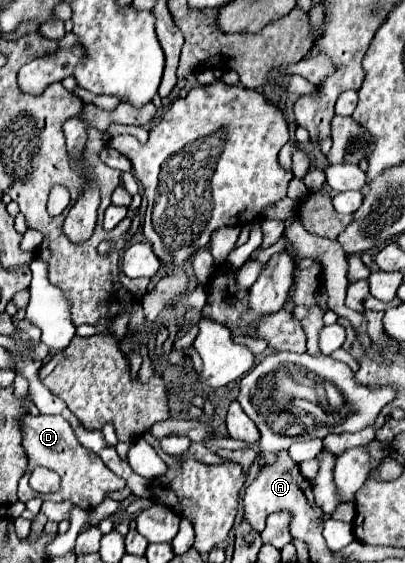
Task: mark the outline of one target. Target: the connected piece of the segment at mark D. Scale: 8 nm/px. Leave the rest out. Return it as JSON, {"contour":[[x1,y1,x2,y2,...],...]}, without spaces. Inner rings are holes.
{"contour":[[27,413,21,417,19,427,23,433,21,443,23,443,23,449,25,449,27,459,29,459,27,471,19,481,19,501,27,503,33,497,41,497,45,501,47,499,49,501,71,501,83,509,93,509,107,497,107,493,125,487,125,481,121,477,117,477,111,469,107,469,105,463,93,451,85,449,77,441,71,425,65,419,61,419,57,415,29,415],[37,465,53,469,61,477,61,489,59,491,55,491,51,495,41,495,29,487,31,469]]}

